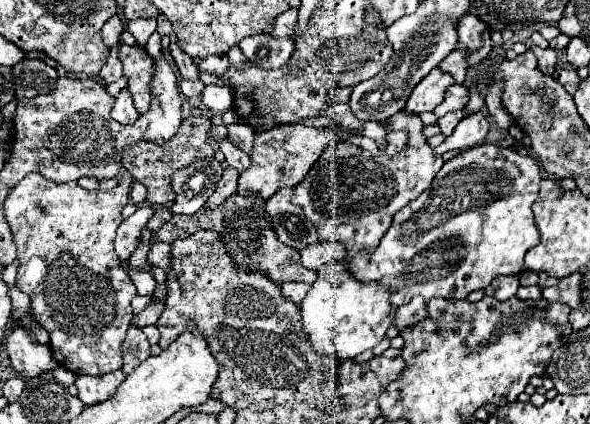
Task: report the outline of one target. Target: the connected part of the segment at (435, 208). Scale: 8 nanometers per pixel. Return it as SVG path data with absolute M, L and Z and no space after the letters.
M479 145L449 159L435 175L429 189L395 213L391 227L373 251L345 259L345 267L361 283L379 283L391 291L391 305L399 307L421 295L425 299L465 299L475 289L485 289L497 275L523 271L525 253L539 243L531 203L537 199L541 171L531 155L521 155L515 147Z

